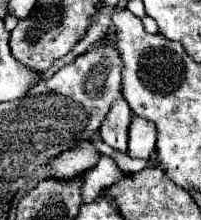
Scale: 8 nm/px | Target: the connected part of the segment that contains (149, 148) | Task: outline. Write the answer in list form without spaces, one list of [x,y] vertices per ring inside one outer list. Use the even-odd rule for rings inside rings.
[[[132,117],[130,123],[130,141],[128,141],[128,155],[136,159],[148,159],[154,153],[156,143],[156,127],[142,117]]]

